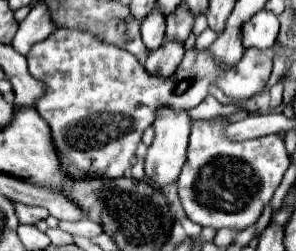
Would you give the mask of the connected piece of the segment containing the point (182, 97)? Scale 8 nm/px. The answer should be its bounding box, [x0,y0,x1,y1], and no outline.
[26,28,272,180]

